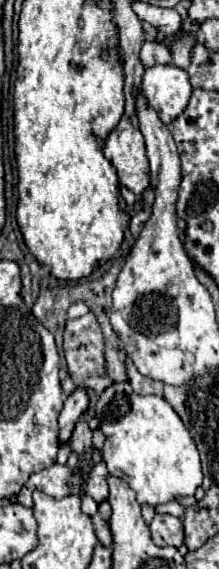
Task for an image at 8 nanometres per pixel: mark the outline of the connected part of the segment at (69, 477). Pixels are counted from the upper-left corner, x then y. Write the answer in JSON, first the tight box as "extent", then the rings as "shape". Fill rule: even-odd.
{"extent":[18,465,84,507],"shape":[[[52,465],[28,479],[24,489],[20,489],[20,493],[18,493],[18,503],[32,507],[32,491],[34,489],[38,489],[54,499],[62,499],[70,493],[80,493],[82,483],[84,481],[78,475],[78,471],[72,473],[72,471],[68,471],[66,465]],[[68,481],[72,481],[72,487],[68,487]]]}

